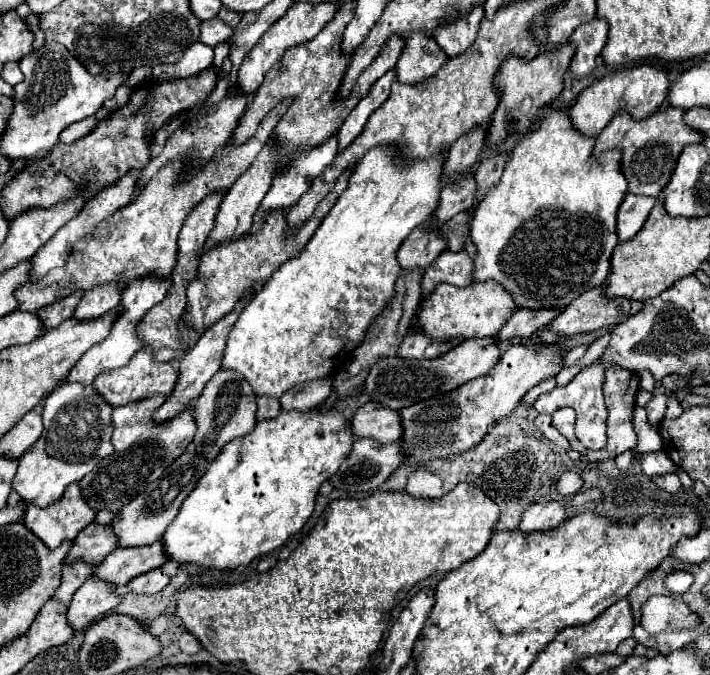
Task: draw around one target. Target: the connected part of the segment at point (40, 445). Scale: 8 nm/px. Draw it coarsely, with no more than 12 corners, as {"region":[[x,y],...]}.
{"region":[[82,383],[44,401],[14,491],[56,503],[114,453],[112,405]]}

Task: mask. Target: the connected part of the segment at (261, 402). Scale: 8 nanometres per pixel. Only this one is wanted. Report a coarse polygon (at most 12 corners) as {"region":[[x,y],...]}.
{"region":[[258,397],[258,419],[276,417],[280,401]]}

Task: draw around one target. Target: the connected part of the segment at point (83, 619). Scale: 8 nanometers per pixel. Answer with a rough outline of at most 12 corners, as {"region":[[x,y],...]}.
{"region":[[90,577],[72,597],[74,631],[120,603],[116,585]]}

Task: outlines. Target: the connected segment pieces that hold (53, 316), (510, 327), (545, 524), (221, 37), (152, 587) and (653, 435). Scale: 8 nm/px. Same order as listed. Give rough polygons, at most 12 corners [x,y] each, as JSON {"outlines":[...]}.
{"outlines":[[[82,291],[42,307],[38,311],[44,327],[58,327],[74,315]],[[518,309],[496,339],[530,337],[562,309]],[[558,501],[534,503],[522,513],[520,531],[546,531],[566,519]],[[222,19],[202,23],[200,41],[216,47],[234,35]],[[164,569],[134,577],[128,587],[134,593],[154,595],[170,583]],[[646,409],[632,413],[637,435],[637,452],[661,451],[664,442],[652,431]]]}

